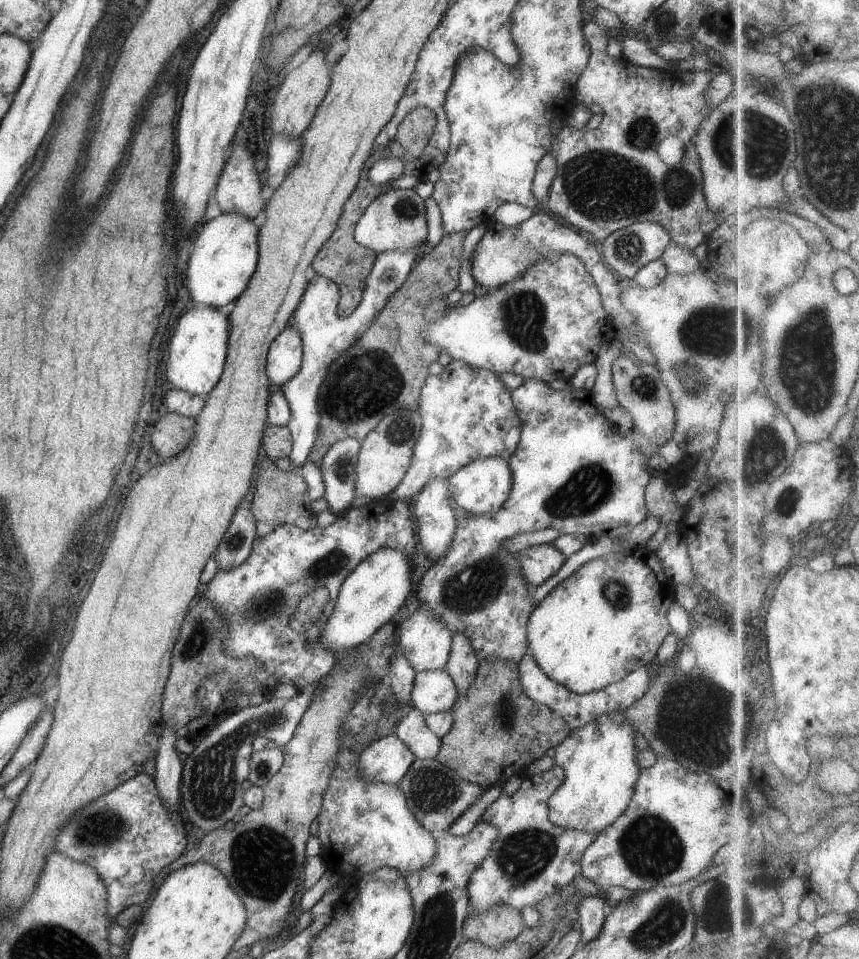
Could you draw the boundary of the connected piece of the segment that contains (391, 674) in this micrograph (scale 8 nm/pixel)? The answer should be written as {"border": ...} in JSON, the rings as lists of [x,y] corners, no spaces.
{"border":[[[396,650],[394,656],[388,660],[388,673],[385,677],[386,682],[392,688],[392,694],[398,696],[401,709],[411,706],[410,694],[415,678],[415,671],[410,666],[410,662],[404,656],[402,650]]]}

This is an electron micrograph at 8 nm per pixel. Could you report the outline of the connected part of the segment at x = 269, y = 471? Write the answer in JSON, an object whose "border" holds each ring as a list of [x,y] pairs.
{"border":[[[262,458],[254,488],[254,500],[250,511],[256,520],[256,536],[266,536],[274,532],[278,526],[296,526],[302,530],[309,530],[317,526],[317,516],[311,508],[311,498],[308,493],[308,484],[301,472],[283,472],[276,468],[274,460]]]}

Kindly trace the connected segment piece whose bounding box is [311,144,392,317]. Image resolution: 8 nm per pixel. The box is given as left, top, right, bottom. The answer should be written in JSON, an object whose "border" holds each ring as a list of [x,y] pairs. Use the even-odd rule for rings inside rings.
{"border":[[[390,144],[384,149],[379,149],[376,146],[374,152],[366,160],[366,163],[362,168],[360,181],[356,188],[354,188],[354,192],[352,192],[350,198],[346,200],[342,216],[340,216],[340,219],[337,221],[334,233],[326,240],[324,246],[320,248],[320,252],[318,252],[318,255],[314,258],[311,265],[311,273],[331,279],[334,281],[334,284],[337,284],[340,292],[337,314],[340,317],[350,316],[350,314],[360,305],[366,278],[373,268],[374,260],[376,260],[376,253],[368,248],[360,246],[360,244],[357,244],[356,240],[354,240],[354,230],[356,222],[360,220],[360,216],[364,214],[366,208],[368,208],[383,191],[386,192],[388,186],[392,184],[391,181],[378,186],[378,184],[374,184],[374,182],[370,182],[368,179],[370,168],[372,168],[378,160],[387,159],[388,154],[390,154]]]}

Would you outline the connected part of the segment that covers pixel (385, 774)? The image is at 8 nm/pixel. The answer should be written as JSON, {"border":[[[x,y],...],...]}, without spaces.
{"border":[[[394,733],[375,740],[358,758],[359,776],[368,782],[397,784],[415,762],[412,750]]]}

